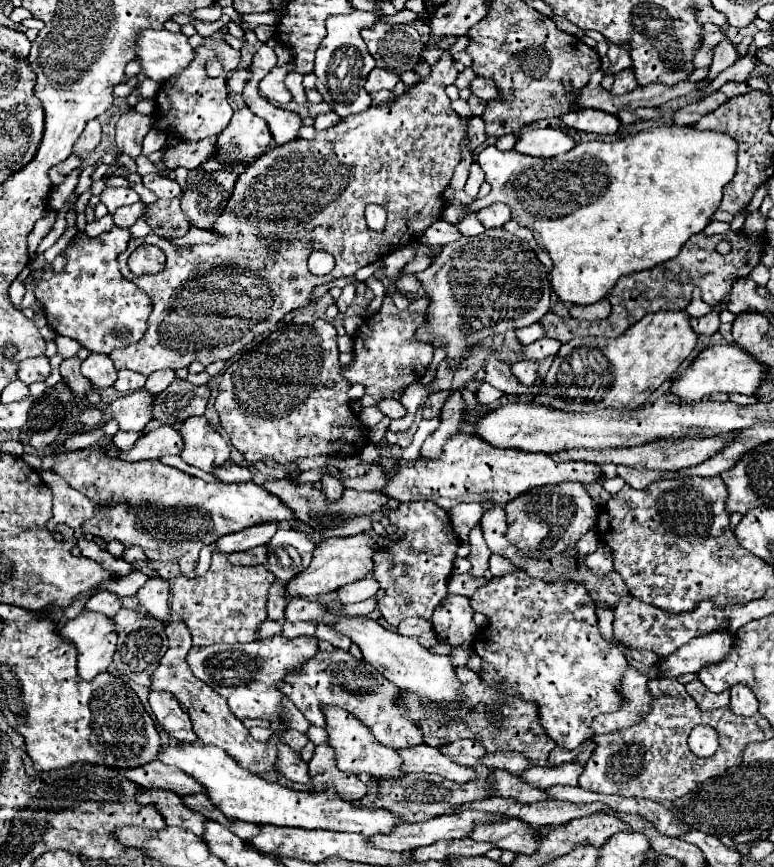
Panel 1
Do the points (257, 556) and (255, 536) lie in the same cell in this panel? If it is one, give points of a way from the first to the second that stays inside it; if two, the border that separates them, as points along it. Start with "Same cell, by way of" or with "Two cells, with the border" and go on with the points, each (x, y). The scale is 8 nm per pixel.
Two cells, with the border (227, 554), (249, 551), (250, 549), (254, 549), (254, 547), (267, 545)

